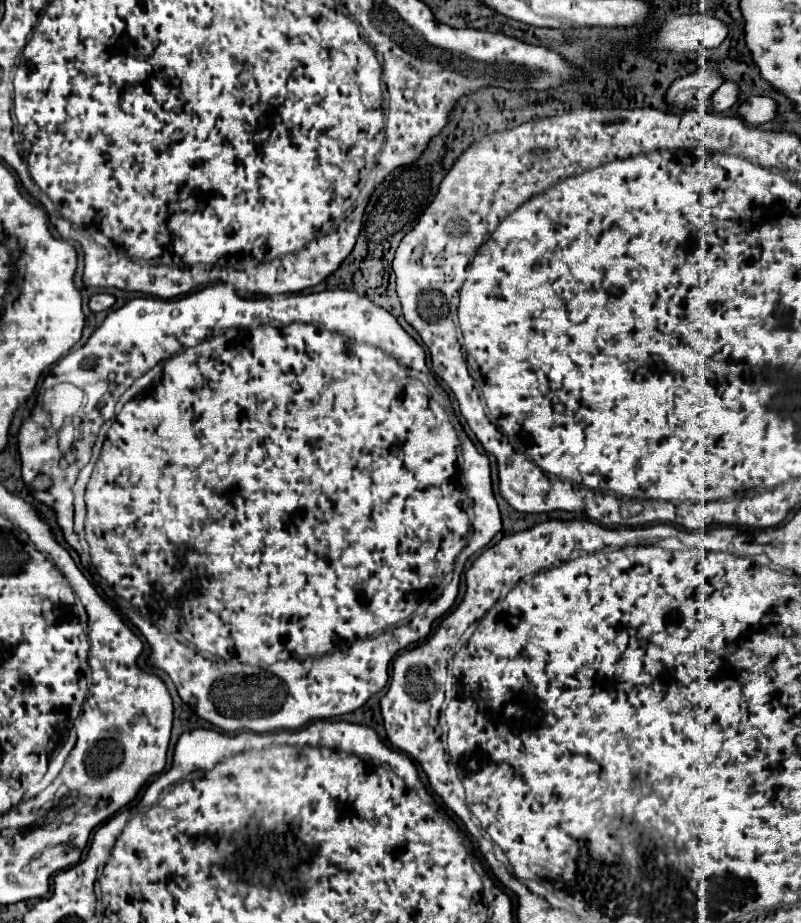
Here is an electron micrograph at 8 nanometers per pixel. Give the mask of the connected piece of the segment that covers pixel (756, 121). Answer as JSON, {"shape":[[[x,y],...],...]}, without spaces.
{"shape":[[[750,96],[738,108],[738,116],[742,116],[750,126],[760,126],[770,122],[774,118],[774,112],[776,112],[776,102],[766,96]]]}

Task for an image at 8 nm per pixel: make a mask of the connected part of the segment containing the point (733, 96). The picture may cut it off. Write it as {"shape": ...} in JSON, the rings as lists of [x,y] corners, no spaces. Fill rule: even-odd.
{"shape":[[[724,82],[716,94],[712,94],[712,112],[724,112],[732,108],[738,100],[738,86],[734,82]]]}

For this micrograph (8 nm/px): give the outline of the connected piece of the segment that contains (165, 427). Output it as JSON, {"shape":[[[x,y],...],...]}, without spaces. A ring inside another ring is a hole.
{"shape":[[[218,282],[218,283],[217,283],[217,284],[211,284],[211,285],[208,285],[208,286],[204,286],[204,288],[200,288],[200,290],[196,290],[196,292],[192,292],[192,294],[188,294],[188,296],[180,296],[180,298],[172,298],[172,300],[160,300],[160,298],[157,298],[157,297],[153,297],[153,296],[148,296],[148,298],[134,298],[134,300],[130,300],[130,302],[126,302],[126,304],[124,304],[124,306],[122,306],[122,308],[118,308],[118,310],[114,310],[114,312],[110,312],[110,314],[108,314],[108,316],[106,316],[106,320],[104,320],[104,322],[102,322],[102,326],[100,326],[100,328],[98,328],[98,330],[96,330],[96,332],[94,332],[94,334],[92,334],[92,336],[90,336],[90,340],[88,340],[88,342],[86,342],[86,344],[84,344],[84,346],[82,346],[82,348],[78,348],[78,350],[74,350],[74,352],[70,352],[70,354],[68,354],[68,356],[66,356],[66,358],[80,358],[80,364],[76,364],[76,366],[74,366],[74,370],[66,370],[66,374],[62,374],[62,370],[60,370],[60,372],[58,372],[58,374],[56,374],[56,380],[58,380],[58,382],[70,382],[70,384],[76,384],[76,382],[96,382],[96,380],[108,380],[108,378],[110,378],[110,380],[112,380],[112,384],[116,384],[116,386],[118,386],[118,388],[120,388],[120,390],[126,390],[126,386],[130,386],[130,384],[132,384],[132,382],[134,382],[134,380],[136,380],[136,378],[138,378],[138,379],[137,379],[137,380],[136,380],[136,381],[135,381],[135,382],[134,382],[134,384],[133,384],[133,385],[132,385],[132,386],[131,386],[131,387],[130,387],[130,388],[129,388],[129,389],[128,389],[128,390],[127,390],[127,391],[126,391],[126,392],[125,392],[125,393],[124,393],[124,394],[123,394],[123,395],[122,395],[122,397],[121,397],[121,398],[120,398],[120,400],[119,400],[119,402],[118,402],[118,403],[117,403],[117,405],[116,405],[116,409],[122,409],[122,408],[123,408],[123,406],[124,406],[124,405],[125,405],[125,404],[126,404],[126,402],[127,402],[127,401],[128,401],[128,400],[130,400],[130,402],[128,402],[128,404],[126,404],[126,406],[124,406],[124,410],[122,410],[122,412],[120,412],[120,414],[118,414],[118,416],[116,416],[116,420],[114,420],[114,424],[112,424],[112,426],[111,426],[111,425],[110,425],[110,424],[109,424],[109,425],[104,425],[104,426],[103,426],[103,427],[102,427],[102,429],[101,429],[101,430],[100,430],[100,432],[99,432],[99,434],[98,434],[98,438],[97,438],[97,441],[96,441],[96,443],[95,443],[95,447],[94,447],[94,448],[93,448],[93,457],[92,457],[92,459],[91,459],[91,461],[90,461],[90,462],[89,462],[89,463],[88,463],[88,464],[87,464],[87,465],[86,465],[86,466],[85,466],[85,467],[84,467],[84,468],[83,468],[83,469],[82,469],[82,470],[81,470],[81,471],[80,471],[80,468],[78,468],[78,466],[82,466],[82,464],[78,464],[78,462],[76,462],[76,460],[72,460],[72,452],[68,452],[68,454],[62,454],[62,452],[60,452],[60,448],[58,448],[58,446],[56,446],[56,440],[48,440],[48,442],[44,442],[44,434],[48,434],[48,432],[46,432],[46,428],[45,428],[45,424],[46,424],[46,421],[47,421],[47,418],[46,418],[46,415],[45,415],[45,414],[44,414],[44,413],[45,413],[45,412],[44,412],[44,411],[43,411],[43,410],[42,410],[42,409],[41,409],[41,408],[40,408],[40,407],[42,407],[42,397],[41,397],[41,395],[40,395],[40,396],[39,396],[39,398],[38,398],[38,399],[37,399],[37,404],[36,404],[36,406],[35,406],[35,408],[34,408],[34,414],[32,414],[32,418],[30,418],[30,420],[26,420],[26,422],[24,422],[24,424],[22,424],[22,428],[20,428],[20,434],[18,434],[18,450],[20,450],[20,460],[22,460],[22,480],[24,480],[24,482],[26,482],[26,486],[28,486],[28,488],[30,488],[30,492],[32,492],[32,496],[34,496],[34,498],[36,498],[36,500],[40,500],[40,502],[44,502],[44,504],[48,504],[48,506],[50,506],[50,508],[54,508],[54,510],[56,510],[56,516],[58,516],[58,520],[60,520],[60,528],[62,528],[62,532],[64,532],[64,538],[66,538],[66,542],[68,542],[68,544],[70,544],[70,546],[72,546],[72,548],[74,548],[74,550],[76,550],[76,552],[78,552],[78,554],[80,554],[80,558],[82,558],[82,564],[84,564],[84,566],[88,566],[88,568],[92,568],[92,564],[94,564],[94,566],[96,566],[96,570],[98,570],[98,574],[100,574],[100,576],[102,576],[102,578],[104,578],[104,580],[106,580],[106,582],[108,582],[108,584],[110,584],[110,586],[112,586],[112,588],[114,588],[114,590],[116,590],[116,594],[118,594],[118,596],[120,596],[120,598],[122,598],[122,600],[126,600],[126,602],[130,602],[130,604],[132,604],[132,608],[136,608],[136,610],[138,610],[138,612],[140,612],[140,614],[142,614],[142,616],[144,616],[144,618],[148,618],[148,620],[152,620],[152,622],[154,622],[154,624],[156,624],[156,626],[152,626],[152,622],[144,622],[144,618],[140,618],[140,614],[136,614],[136,610],[132,610],[132,608],[128,608],[128,610],[126,610],[126,616],[128,616],[128,618],[130,618],[130,620],[132,620],[132,624],[134,624],[134,626],[136,626],[136,628],[138,628],[138,630],[140,630],[140,632],[142,632],[142,634],[144,634],[144,638],[146,638],[146,640],[148,640],[148,642],[150,642],[150,648],[152,648],[152,654],[150,654],[150,662],[152,662],[152,664],[154,664],[154,666],[156,666],[156,668],[160,668],[160,670],[164,670],[164,672],[166,672],[166,674],[168,674],[168,676],[170,676],[170,678],[172,678],[172,682],[174,682],[174,684],[176,684],[176,690],[178,690],[178,694],[180,694],[180,698],[182,698],[182,700],[184,700],[184,702],[186,702],[186,704],[188,704],[188,706],[190,706],[190,708],[192,708],[192,710],[194,710],[194,712],[196,712],[196,714],[198,714],[198,716],[200,716],[200,718],[204,718],[204,720],[208,720],[208,722],[210,722],[210,724],[211,724],[211,725],[213,725],[213,726],[214,726],[214,727],[215,727],[215,728],[216,728],[216,729],[218,729],[218,730],[220,730],[220,731],[222,731],[222,732],[224,732],[224,733],[236,733],[236,732],[239,732],[239,731],[243,731],[243,730],[252,730],[252,732],[257,732],[257,733],[265,733],[265,732],[274,732],[274,730],[298,730],[298,728],[302,728],[302,726],[304,726],[304,724],[308,724],[308,722],[312,722],[312,720],[322,720],[322,718],[332,718],[332,716],[340,716],[340,714],[346,714],[346,712],[352,712],[352,710],[356,710],[356,708],[360,708],[360,706],[362,706],[362,704],[364,704],[364,702],[366,702],[366,700],[368,700],[368,698],[370,698],[370,696],[372,696],[372,694],[376,694],[376,692],[378,692],[378,690],[382,690],[382,688],[384,688],[384,684],[386,684],[386,682],[388,682],[388,664],[390,664],[390,660],[392,660],[392,658],[394,658],[394,656],[396,656],[396,652],[400,652],[400,650],[406,650],[406,648],[408,648],[408,646],[412,646],[412,644],[414,644],[414,642],[418,642],[418,640],[420,640],[420,638],[426,638],[426,636],[428,636],[428,634],[430,634],[430,628],[432,628],[432,622],[434,622],[434,620],[436,620],[436,618],[438,618],[438,616],[442,616],[442,614],[444,614],[444,612],[448,612],[448,610],[450,610],[450,608],[452,608],[452,604],[454,604],[454,600],[456,600],[456,594],[458,594],[458,582],[460,582],[460,572],[458,572],[458,570],[456,570],[456,568],[454,568],[454,560],[456,560],[456,556],[460,556],[460,560],[462,560],[462,558],[464,558],[464,554],[462,554],[462,550],[464,550],[464,546],[466,546],[466,534],[468,534],[468,514],[466,514],[466,504],[468,504],[468,498],[466,498],[466,494],[470,494],[470,498],[472,498],[472,502],[474,502],[474,508],[476,508],[476,550],[480,550],[480,548],[484,548],[484,546],[488,546],[488,542],[490,542],[490,540],[492,540],[492,538],[494,538],[494,536],[496,536],[496,534],[498,534],[498,532],[500,532],[500,530],[502,530],[502,520],[500,520],[500,514],[498,514],[498,504],[496,504],[496,500],[494,500],[494,494],[492,494],[492,480],[490,480],[490,462],[488,462],[488,456],[486,456],[486,454],[480,454],[480,452],[478,452],[478,448],[476,448],[476,446],[474,446],[474,444],[472,444],[472,440],[470,440],[470,438],[468,438],[468,436],[466,436],[466,434],[456,434],[456,430],[454,430],[454,426],[452,426],[452,425],[453,425],[453,423],[454,423],[454,422],[455,422],[455,421],[450,421],[450,416],[449,416],[449,412],[450,412],[450,413],[454,413],[454,410],[453,410],[453,407],[452,407],[452,404],[451,404],[451,401],[450,401],[450,399],[449,399],[449,396],[448,396],[448,394],[447,394],[447,392],[446,392],[446,391],[445,391],[445,390],[444,390],[444,389],[443,389],[443,388],[442,388],[442,387],[441,387],[441,386],[440,386],[440,385],[439,385],[439,384],[438,384],[438,383],[437,383],[437,381],[436,381],[436,379],[435,379],[435,377],[433,377],[433,375],[432,375],[432,372],[431,372],[431,371],[430,371],[430,370],[428,370],[428,366],[426,366],[426,360],[424,360],[424,358],[426,358],[426,354],[424,354],[424,350],[422,350],[422,346],[420,346],[420,344],[418,344],[418,342],[416,342],[416,340],[414,340],[414,338],[412,338],[412,336],[408,336],[408,334],[406,334],[406,332],[404,332],[404,328],[402,328],[402,326],[400,326],[400,324],[398,324],[398,322],[396,322],[396,318],[394,318],[394,316],[392,316],[392,314],[390,314],[390,312],[386,312],[386,310],[384,310],[384,308],[380,308],[380,306],[374,306],[374,304],[372,304],[372,302],[370,302],[370,300],[368,300],[368,298],[362,298],[362,296],[358,296],[358,294],[356,294],[356,292],[352,292],[352,290],[346,290],[346,289],[340,289],[340,288],[337,288],[337,289],[334,289],[334,290],[333,290],[333,289],[328,289],[328,290],[324,290],[324,292],[318,292],[318,293],[310,293],[310,294],[304,294],[304,293],[296,293],[296,294],[294,294],[294,295],[293,295],[293,294],[281,294],[281,295],[276,295],[276,296],[269,296],[269,297],[258,297],[258,296],[257,296],[257,298],[250,298],[250,300],[248,300],[248,298],[240,298],[240,296],[238,296],[238,294],[236,294],[236,292],[235,292],[235,290],[233,290],[233,289],[232,289],[232,288],[231,288],[231,287],[230,287],[230,286],[228,286],[228,285],[227,285],[227,284],[224,284],[224,283],[222,283],[222,282]],[[462,450],[464,450],[464,480],[466,480],[466,492],[464,492],[464,486],[462,486],[462,474],[460,474],[460,466],[462,466],[462,464],[460,464],[460,462],[462,462]],[[38,474],[42,474],[42,476],[46,476],[46,478],[48,478],[48,486],[46,486],[46,488],[38,488],[38,486],[36,486],[36,478],[38,478]],[[452,570],[454,570],[454,578],[452,578],[452,582],[450,582],[450,584],[446,584],[446,588],[442,588],[442,592],[440,592],[440,594],[438,594],[438,596],[436,596],[436,590],[438,590],[438,588],[440,588],[440,584],[442,584],[442,580],[444,580],[444,576],[446,576],[446,574],[448,574],[448,572],[452,572]],[[236,662],[240,662],[240,663],[241,663],[241,665],[244,665],[244,667],[246,667],[246,668],[247,668],[247,667],[248,667],[248,671],[246,671],[246,668],[236,668],[236,667],[235,667],[235,666],[236,666]],[[276,662],[280,662],[280,670],[262,670],[262,668],[266,668],[266,666],[272,666],[272,664],[276,664]],[[252,666],[258,666],[258,668],[260,668],[260,670],[262,670],[262,672],[249,672],[249,671],[250,671],[250,670],[249,670],[249,668],[250,668],[250,667],[252,667]]]}

